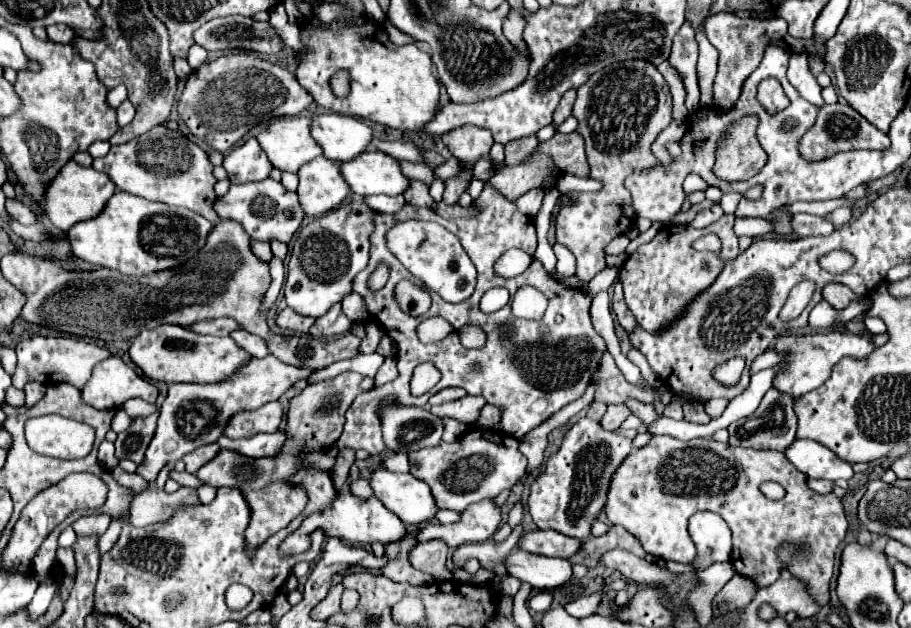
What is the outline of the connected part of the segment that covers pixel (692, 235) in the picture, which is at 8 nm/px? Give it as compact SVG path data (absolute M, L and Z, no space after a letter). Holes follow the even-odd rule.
M724 214L718 222L710 224L704 230L696 230L692 226L664 226L648 244L640 246L620 268L618 282L624 288L624 298L628 308L632 310L636 322L642 328L648 328L648 332L656 332L656 328L668 324L668 320L674 320L682 310L684 304L688 304L690 298L686 298L686 292L700 292L712 284L712 280L718 276L722 262L732 260L740 254L738 250L738 236L732 230L734 216ZM704 234L716 234L722 242L720 254L700 254L690 248L692 240L704 236Z

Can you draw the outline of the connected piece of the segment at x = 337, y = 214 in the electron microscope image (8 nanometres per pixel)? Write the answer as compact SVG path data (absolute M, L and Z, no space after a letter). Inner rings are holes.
M360 202L342 204L338 210L326 212L312 220L294 238L294 250L288 262L288 276L284 282L284 298L288 308L298 314L318 318L330 310L332 304L340 302L352 292L354 276L366 268L370 234L374 232L370 208ZM342 246L344 246L344 268L342 268Z

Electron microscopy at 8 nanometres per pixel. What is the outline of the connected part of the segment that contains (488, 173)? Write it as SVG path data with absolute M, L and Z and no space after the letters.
M480 158L480 162L476 162L476 166L474 166L474 176L476 176L478 180L488 182L494 174L496 174L496 172L494 172L494 168L488 164L487 160Z

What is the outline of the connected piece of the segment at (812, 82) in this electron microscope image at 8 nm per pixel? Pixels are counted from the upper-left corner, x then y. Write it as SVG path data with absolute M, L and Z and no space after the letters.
M792 54L790 66L788 66L788 82L800 92L802 98L816 106L824 106L822 100L822 86L816 82L816 78L810 72L808 56L806 54Z

